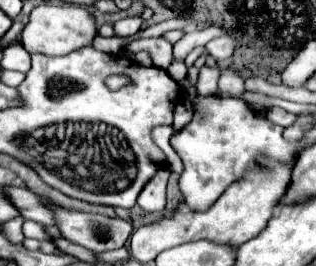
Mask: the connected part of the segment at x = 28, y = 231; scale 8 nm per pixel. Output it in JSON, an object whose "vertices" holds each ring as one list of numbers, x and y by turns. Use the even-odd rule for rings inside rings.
{"vertices":[[25,220,23,222,23,234,25,238,37,238,37,240,53,240,47,232,45,232,45,226,33,222,33,220]]}

